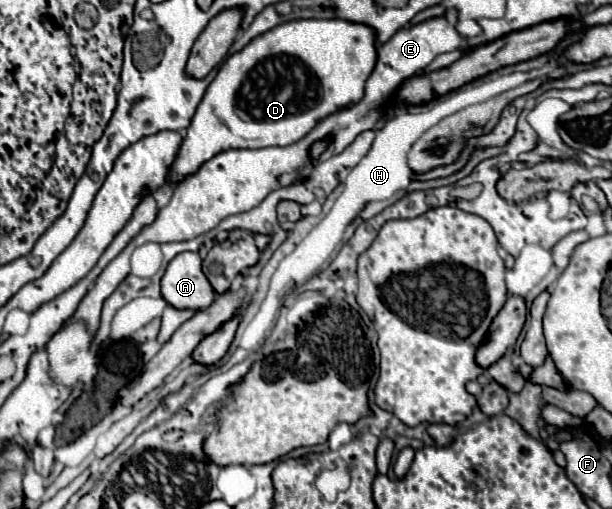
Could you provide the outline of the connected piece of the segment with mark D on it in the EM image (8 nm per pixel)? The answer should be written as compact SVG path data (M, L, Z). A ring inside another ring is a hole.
M295 19L255 37L221 65L217 77L207 87L207 93L183 135L183 143L169 169L167 181L181 183L221 151L291 145L303 139L319 121L363 99L365 81L375 67L375 59L373 29L343 19Z

